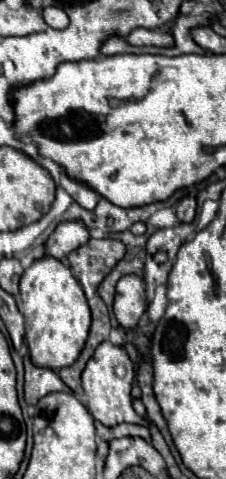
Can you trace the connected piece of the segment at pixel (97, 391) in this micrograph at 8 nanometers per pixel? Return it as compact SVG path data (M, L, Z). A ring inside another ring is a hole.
M110 340L100 344L88 360L84 372L82 372L82 388L88 396L88 410L90 414L102 422L104 426L116 426L122 422L132 422L132 424L142 424L148 426L132 408L132 382L134 382L134 364L126 350Z

